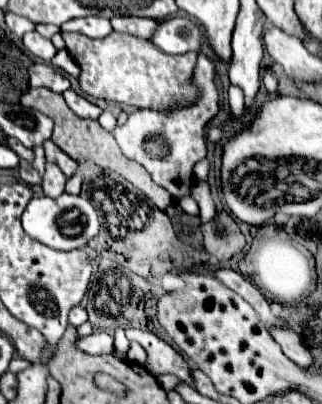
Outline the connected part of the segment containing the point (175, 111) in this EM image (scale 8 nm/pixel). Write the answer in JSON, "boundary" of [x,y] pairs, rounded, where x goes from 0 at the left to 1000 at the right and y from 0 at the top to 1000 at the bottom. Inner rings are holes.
{"boundary":[[[618,129],[593,208],[618,223],[618,238],[593,257],[537,262],[525,272],[425,272],[425,277],[401,282],[401,297],[382,312],[363,312],[351,322],[351,337],[357,337],[376,376],[394,391],[432,401],[469,431],[469,441],[494,460],[506,460],[543,495],[562,485],[581,485],[593,470],[599,411],[606,411],[606,401],[630,396],[643,381],[630,317],[680,272],[680,262],[674,262],[680,233],[668,218],[668,173],[661,173],[649,139],[630,129]],[[469,332],[506,332],[512,361],[525,371],[506,391],[475,391],[475,386],[450,381],[450,356],[457,356],[457,347],[469,347]]]}

